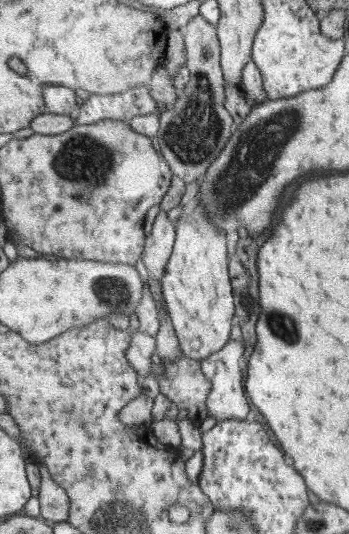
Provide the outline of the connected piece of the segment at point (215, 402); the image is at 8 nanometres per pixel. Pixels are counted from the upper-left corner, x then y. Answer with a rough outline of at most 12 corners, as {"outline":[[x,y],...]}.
{"outline":[[231,340],[202,361],[212,382],[207,409],[220,420],[250,417],[242,357]]}

